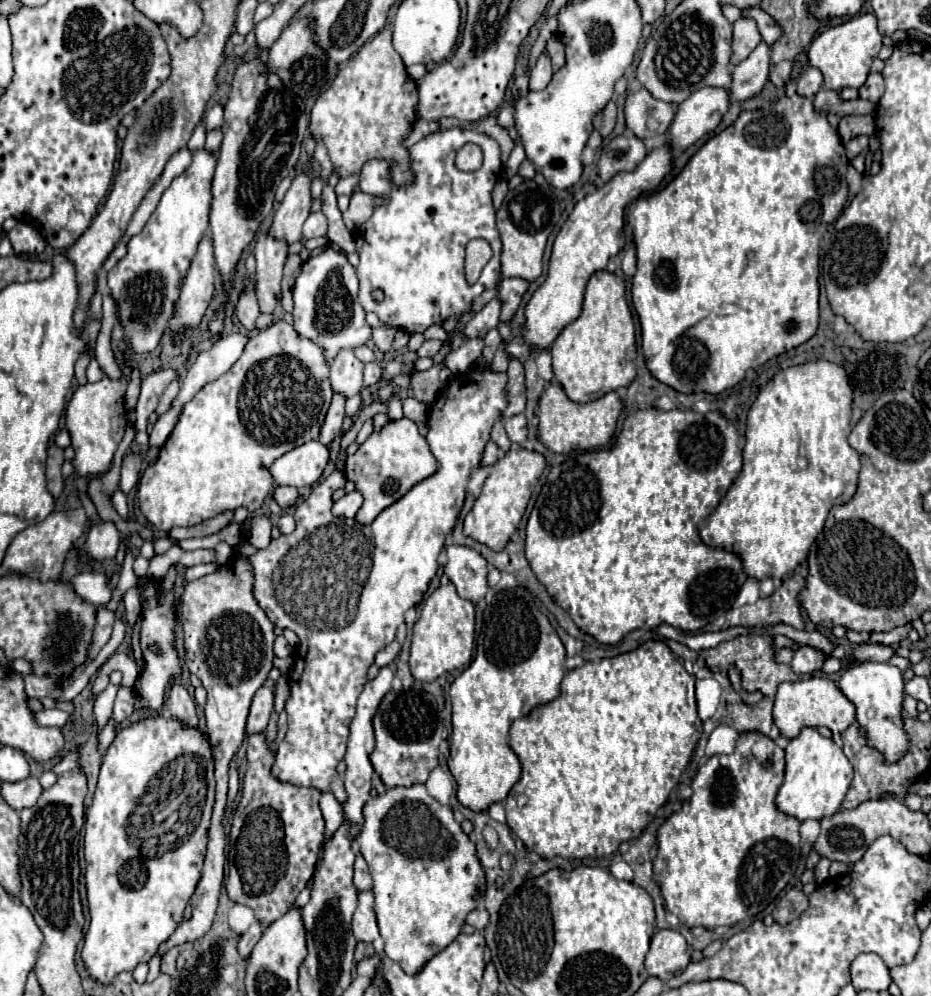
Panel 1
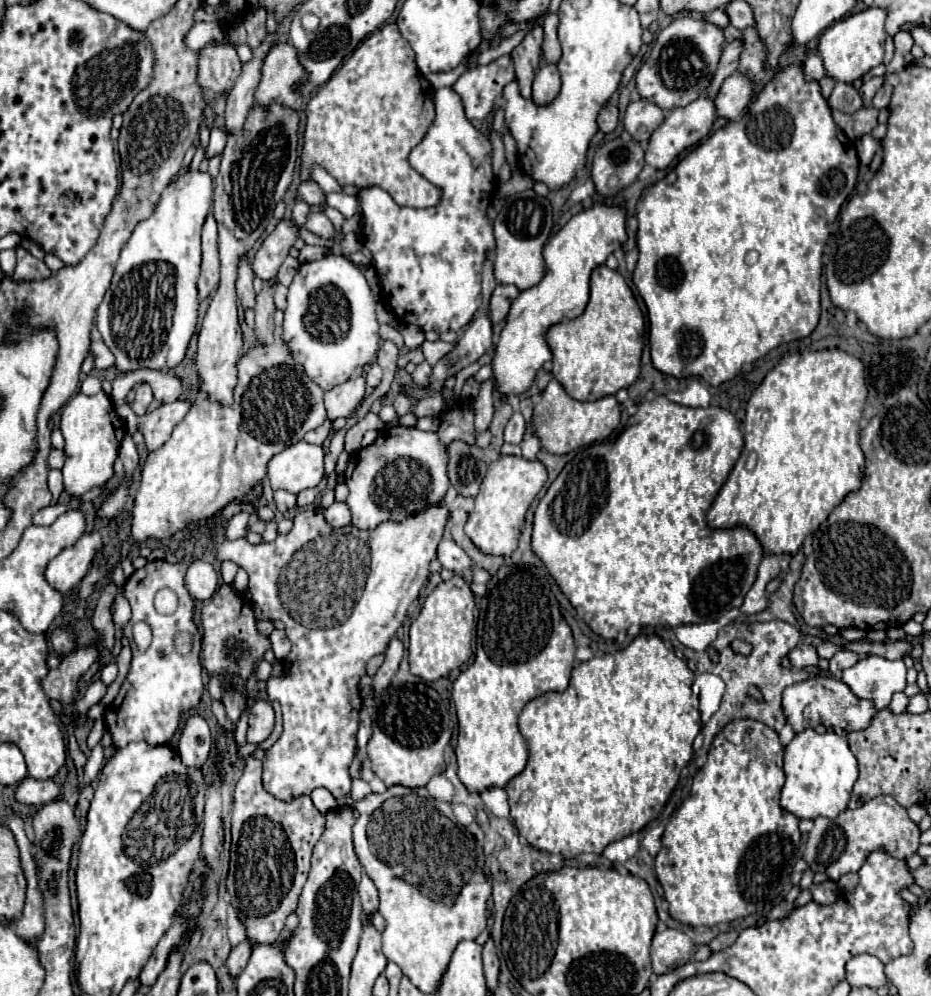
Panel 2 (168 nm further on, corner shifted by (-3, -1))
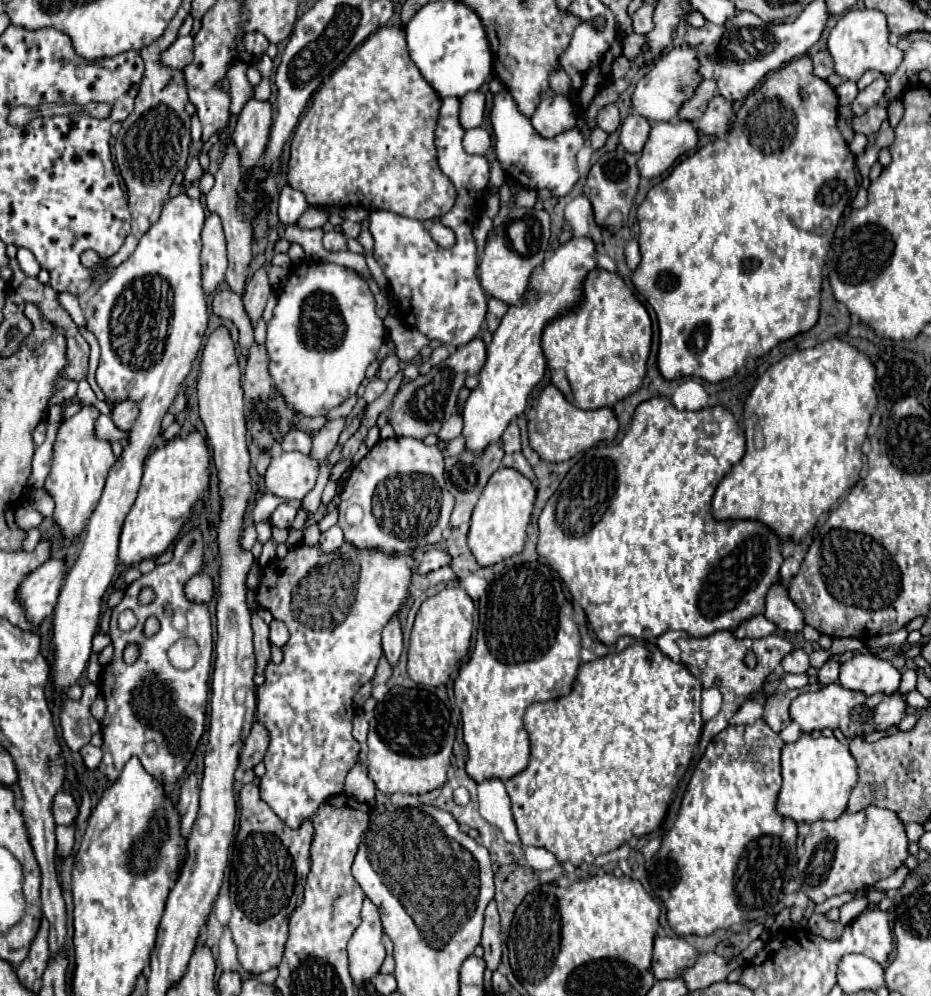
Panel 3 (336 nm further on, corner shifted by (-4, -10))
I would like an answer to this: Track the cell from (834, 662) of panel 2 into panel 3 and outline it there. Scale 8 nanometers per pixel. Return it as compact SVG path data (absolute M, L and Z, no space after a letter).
M827 660L821 670L819 670L819 682L821 684L835 684L839 680L839 670L841 670L841 664L835 662L835 660Z

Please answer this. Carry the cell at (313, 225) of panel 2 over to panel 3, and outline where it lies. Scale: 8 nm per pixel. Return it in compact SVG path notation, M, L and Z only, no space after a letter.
M325 232L325 236L323 236L323 246L327 248L327 250L333 250L333 252L337 252L337 250L347 250L347 244L345 244L345 236L341 234L341 232Z

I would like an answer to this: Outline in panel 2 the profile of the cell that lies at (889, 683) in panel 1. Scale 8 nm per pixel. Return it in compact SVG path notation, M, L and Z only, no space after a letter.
M866 655L856 665L842 671L842 681L864 699L874 699L876 709L888 707L894 693L906 687L904 661L890 661L878 655Z

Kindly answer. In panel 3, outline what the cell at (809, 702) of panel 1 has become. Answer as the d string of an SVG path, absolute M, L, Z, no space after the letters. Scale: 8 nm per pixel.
M829 684L815 692L799 694L791 702L791 720L799 724L801 732L829 728L829 730L841 730L843 736L853 738L853 736L867 736L877 730L887 730L889 726L899 724L905 710L907 706L903 702L903 694L895 694L891 698L887 698L885 694L865 696L863 692L853 692L839 684Z

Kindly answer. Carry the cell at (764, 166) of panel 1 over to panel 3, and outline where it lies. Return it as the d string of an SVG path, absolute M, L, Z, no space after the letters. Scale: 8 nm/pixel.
M801 56L791 60L781 70L773 72L753 94L749 94L741 106L741 110L735 116L735 122L725 138L719 138L701 150L697 150L693 156L681 160L673 172L653 186L647 192L647 198L641 202L637 209L637 221L640 227L639 247L641 261L637 270L633 272L633 284L635 290L651 304L651 308L657 314L659 322L659 354L657 354L657 366L663 378L667 380L679 380L687 376L703 378L707 382L723 382L739 368L747 364L749 358L761 358L769 350L773 350L777 344L791 340L793 336L811 330L819 320L819 292L821 292L821 268L825 264L825 256L829 252L835 228L839 224L839 218L845 210L845 206L851 202L853 192L857 188L855 178L855 156L851 154L849 146L841 138L837 130L837 94L835 90L821 78L813 76L813 64L809 56Z

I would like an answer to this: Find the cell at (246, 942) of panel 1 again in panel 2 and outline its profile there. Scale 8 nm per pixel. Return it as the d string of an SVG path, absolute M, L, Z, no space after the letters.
M244 941L244 943L240 943L238 947L234 947L232 951L230 951L230 955L228 955L228 959L226 959L226 967L228 967L228 973L236 979L240 973L242 973L242 969L246 967L246 963L248 963L248 959L250 959L250 953L252 953L252 945L248 943L248 941Z

